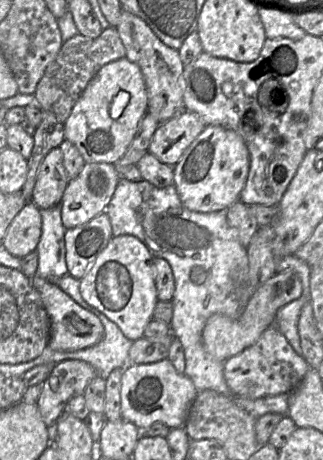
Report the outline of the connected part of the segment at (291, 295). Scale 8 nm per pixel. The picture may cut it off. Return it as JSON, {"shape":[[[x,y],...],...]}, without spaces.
{"shape":[[[286,271],[275,274],[252,293],[239,318],[232,319],[225,315],[216,314],[207,320],[202,333],[206,351],[214,359],[223,362],[237,355],[254,344],[269,327],[275,326],[278,310],[299,298],[302,291],[302,283],[296,272]]]}

